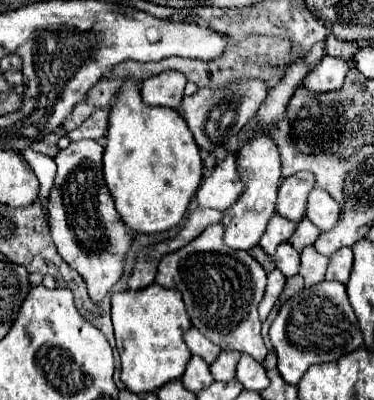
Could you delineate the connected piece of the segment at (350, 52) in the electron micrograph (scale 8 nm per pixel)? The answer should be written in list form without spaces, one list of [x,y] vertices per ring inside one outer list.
[[[328,35],[326,39],[326,55],[346,57],[348,61],[354,61],[354,49],[358,49],[354,41],[340,41],[334,35]]]

